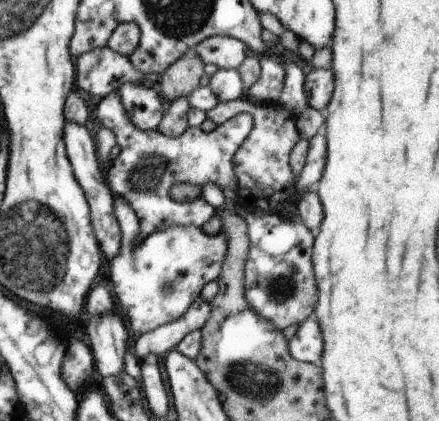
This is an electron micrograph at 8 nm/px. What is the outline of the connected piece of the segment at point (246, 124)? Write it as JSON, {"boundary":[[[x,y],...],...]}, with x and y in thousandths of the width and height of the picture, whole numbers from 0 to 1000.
{"boundary":[[[267,219],[239,228],[221,257],[216,280],[230,299],[257,309],[262,337],[276,352],[271,371],[248,385],[239,409],[239,432],[257,466],[276,466],[303,494],[317,523],[317,565],[335,565],[367,537],[444,537],[458,542],[462,527],[490,513],[490,494],[467,475],[444,475],[435,485],[408,485],[385,470],[385,451],[394,437],[435,437],[467,442],[490,437],[503,451],[503,466],[517,480],[535,485],[544,432],[531,409],[531,371],[549,337],[576,304],[572,271],[540,271],[522,285],[494,290],[494,304],[481,314],[462,314],[458,304],[426,304],[408,328],[376,328],[358,309],[326,314],[308,304],[276,247]]]}

